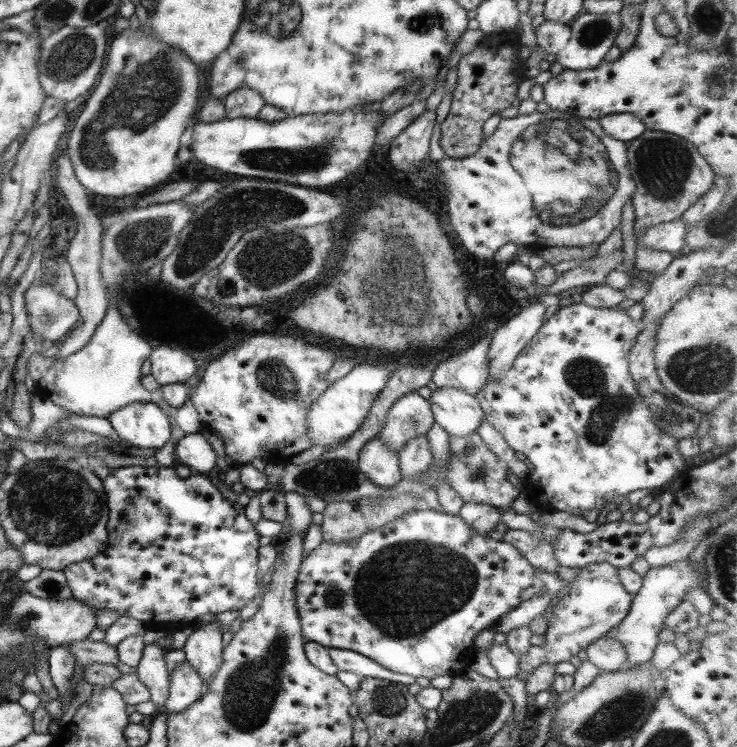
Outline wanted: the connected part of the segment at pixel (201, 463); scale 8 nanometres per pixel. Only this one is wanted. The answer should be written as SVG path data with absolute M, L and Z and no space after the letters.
M202 431L185 433L174 445L174 452L176 463L196 470L199 474L207 474L216 466L216 455L206 442Z

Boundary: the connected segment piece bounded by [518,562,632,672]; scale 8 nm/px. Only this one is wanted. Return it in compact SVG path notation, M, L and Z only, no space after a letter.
M590 562L582 566L577 570L575 580L567 581L567 586L564 588L567 592L557 599L554 606L550 607L552 615L545 626L544 642L539 646L531 645L524 655L518 657L518 670L520 672L529 672L541 663L556 664L567 661L569 656L575 656L577 652L585 650L595 640L607 636L629 610L632 595L625 592L621 586L617 568L606 562Z

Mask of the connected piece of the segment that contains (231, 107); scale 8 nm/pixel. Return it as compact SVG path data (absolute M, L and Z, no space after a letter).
M247 87L235 89L226 94L221 101L224 104L225 119L256 118L259 109L264 105L260 94Z

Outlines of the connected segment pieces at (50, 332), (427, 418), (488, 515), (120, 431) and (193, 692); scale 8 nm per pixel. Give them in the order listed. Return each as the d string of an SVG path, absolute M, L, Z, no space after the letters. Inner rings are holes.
M49 280L41 284L31 283L23 292L23 301L31 314L28 330L35 342L55 344L80 322L75 304L53 290Z
M409 391L393 401L377 435L391 451L398 452L409 439L425 435L433 423L430 402Z
M465 502L460 507L457 516L472 532L494 535L493 528L501 518L497 509L482 502Z
M153 401L131 402L131 404L123 405L119 410L111 411L106 419L116 432L117 440L128 446L157 450L169 438L169 421L165 413Z
M184 660L168 673L168 695L163 708L167 713L181 713L195 700L199 700L205 689L201 677Z

